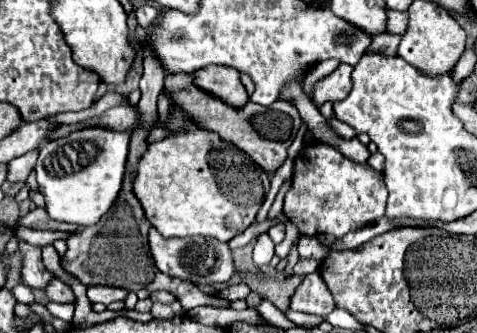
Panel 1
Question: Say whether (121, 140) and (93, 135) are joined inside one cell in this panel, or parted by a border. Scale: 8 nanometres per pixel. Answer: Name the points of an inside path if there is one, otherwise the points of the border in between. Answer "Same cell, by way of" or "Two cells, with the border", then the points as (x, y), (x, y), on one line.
Same cell, by way of (114, 143), (109, 137)

